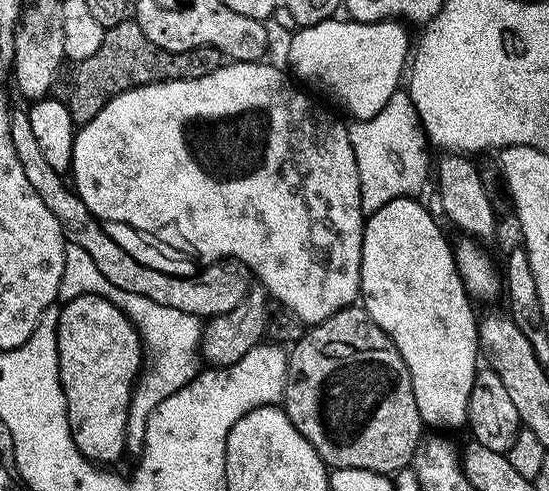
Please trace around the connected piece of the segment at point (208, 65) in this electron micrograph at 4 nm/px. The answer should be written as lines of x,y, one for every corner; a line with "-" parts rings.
127,21
107,30
100,50
88,57
88,61
77,64
75,71
78,72
74,75
74,88
70,91
68,106
75,124
85,125
96,121
96,117
104,113
106,106
124,93
157,83
208,77
223,63
224,57
211,47
202,47
188,53
172,53
160,49
152,41
148,41
144,29
140,29
137,21

